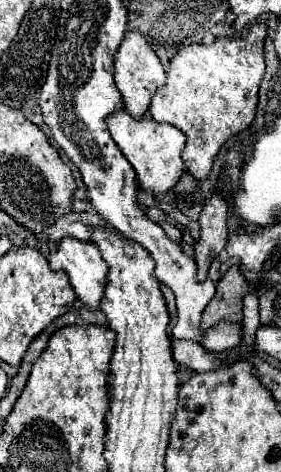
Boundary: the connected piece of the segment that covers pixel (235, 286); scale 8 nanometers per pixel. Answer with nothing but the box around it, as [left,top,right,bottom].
[202,267,254,327]

